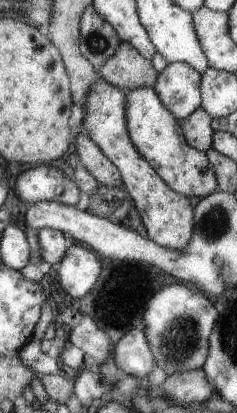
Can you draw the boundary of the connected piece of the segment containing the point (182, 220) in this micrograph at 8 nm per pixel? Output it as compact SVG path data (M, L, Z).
M105 81L98 82L85 100L84 110L83 130L120 170L121 183L136 204L149 240L168 250L184 250L195 234L195 212L190 197L174 192L136 150L127 128L127 95Z

